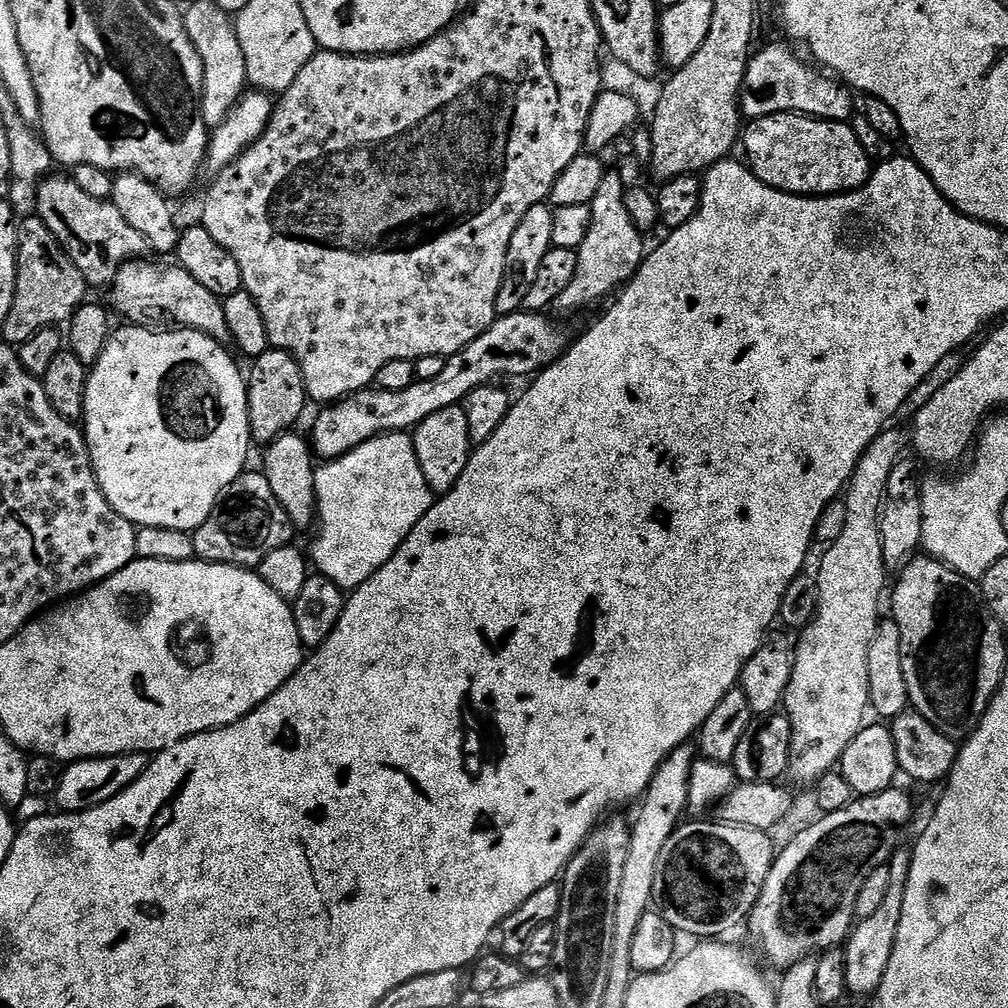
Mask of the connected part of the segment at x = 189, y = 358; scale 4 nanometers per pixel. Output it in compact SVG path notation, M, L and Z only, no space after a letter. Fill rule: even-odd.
M143 326L117 327L106 342L106 350L98 358L98 362L91 365L86 382L86 406L82 431L88 442L88 453L92 459L92 469L96 475L98 486L114 506L114 510L122 518L141 528L150 526L162 526L166 530L182 530L183 532L195 532L206 518L214 510L214 506L220 500L221 494L234 483L246 470L244 464L248 460L248 448L253 447L252 435L250 434L250 422L248 421L248 382L245 373L240 372L236 365L237 357L224 349L225 345L201 332L195 332L189 328L179 330L153 330Z

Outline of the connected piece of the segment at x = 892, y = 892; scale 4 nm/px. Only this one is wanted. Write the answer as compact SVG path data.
M901 846L897 848L896 853L888 860L886 867L890 870L890 886L886 889L886 898L881 902L879 909L870 914L870 918L859 921L853 927L844 950L844 981L848 987L849 993L854 997L871 997L878 989L882 978L886 974L886 966L890 966L890 954L894 954L894 938L898 938L898 922L902 922L902 902L906 902L906 886L910 878L910 866L912 865L912 848Z

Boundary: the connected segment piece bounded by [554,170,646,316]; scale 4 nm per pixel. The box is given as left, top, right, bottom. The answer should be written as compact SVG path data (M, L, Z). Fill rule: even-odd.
M612 170L605 171L602 186L598 186L598 194L594 194L591 203L590 231L586 233L582 246L576 249L578 270L574 270L574 279L566 290L562 290L554 305L555 311L564 316L572 316L583 308L592 308L599 300L607 301L613 294L619 293L644 262L645 237L638 226L630 222L630 212L626 210L624 201L625 191L623 178Z

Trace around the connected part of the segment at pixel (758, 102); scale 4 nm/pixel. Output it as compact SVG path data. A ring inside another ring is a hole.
M776 44L758 52L749 59L740 91L740 111L749 121L779 112L794 112L797 116L812 116L816 120L851 121L854 96L839 79L825 74L807 59L804 61L791 56L786 49Z

